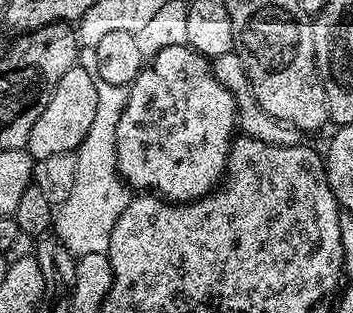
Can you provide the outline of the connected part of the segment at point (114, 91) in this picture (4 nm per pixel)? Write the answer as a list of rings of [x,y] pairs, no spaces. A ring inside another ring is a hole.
[[[97,78],[96,94],[99,98],[94,122],[84,136],[83,143],[75,151],[77,159],[74,190],[54,212],[54,234],[76,258],[108,252],[111,231],[129,202],[127,187],[117,169],[115,151],[115,130],[126,106],[129,88]]]

